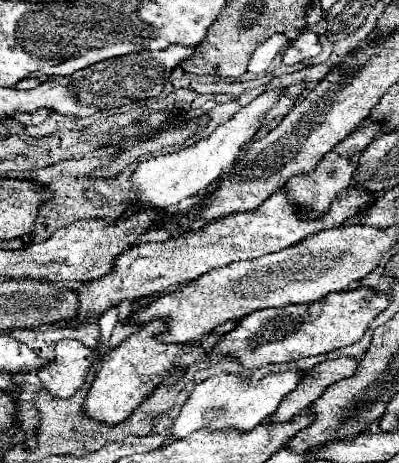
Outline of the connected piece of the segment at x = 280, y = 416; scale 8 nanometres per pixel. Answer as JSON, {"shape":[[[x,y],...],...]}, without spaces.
{"shape":[[[336,359],[336,361],[324,361],[312,367],[308,373],[302,375],[298,387],[290,391],[278,409],[268,417],[268,423],[284,423],[290,421],[294,415],[302,413],[320,393],[342,379],[348,379],[356,371],[356,361],[354,359]]]}

